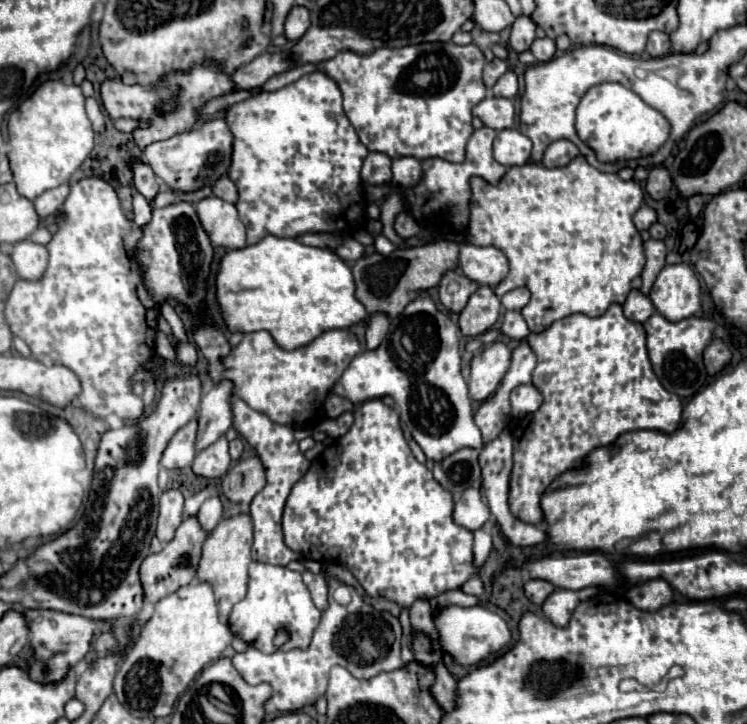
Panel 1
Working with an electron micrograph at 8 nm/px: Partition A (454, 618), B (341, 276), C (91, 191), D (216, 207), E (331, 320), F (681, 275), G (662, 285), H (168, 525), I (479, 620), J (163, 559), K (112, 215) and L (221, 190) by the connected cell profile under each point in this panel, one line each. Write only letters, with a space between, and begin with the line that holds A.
A I
B E
C K
D
F G
H
J
L

